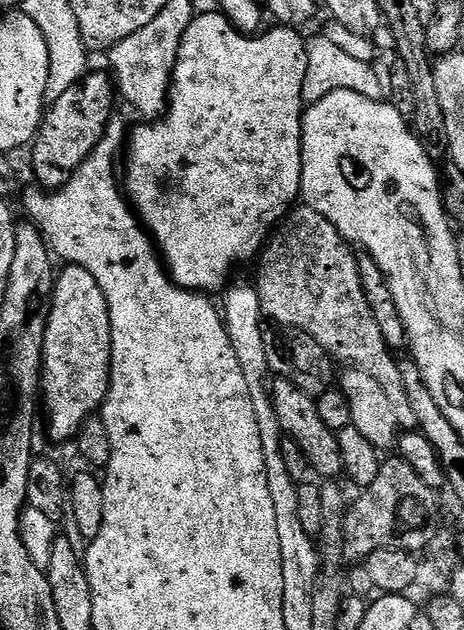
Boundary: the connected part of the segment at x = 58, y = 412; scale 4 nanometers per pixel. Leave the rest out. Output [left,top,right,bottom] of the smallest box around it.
[41,265,111,443]

